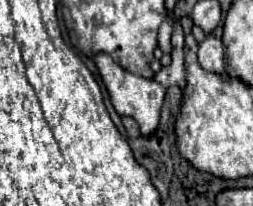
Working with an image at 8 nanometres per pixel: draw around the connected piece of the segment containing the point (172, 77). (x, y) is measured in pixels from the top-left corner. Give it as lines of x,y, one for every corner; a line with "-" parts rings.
172,16
174,20
174,32
172,32
172,62
170,66
162,68
156,74
156,81
165,88
170,86
186,86
186,70
184,70
184,32
180,26
180,20
176,16

